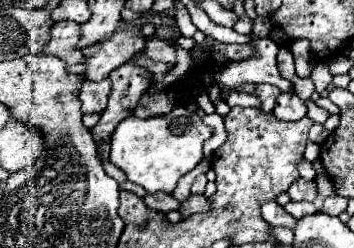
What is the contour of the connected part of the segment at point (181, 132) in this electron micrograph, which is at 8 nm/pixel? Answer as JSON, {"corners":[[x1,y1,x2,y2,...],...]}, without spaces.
{"corners":[[175,107,171,113,139,119,135,115,121,121,111,139,109,159,127,175,129,181,141,185,147,193,171,193,177,181,203,159,203,141,211,137,211,129,203,125,197,113]]}

